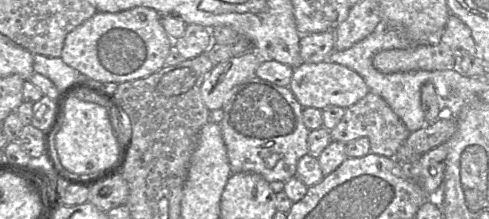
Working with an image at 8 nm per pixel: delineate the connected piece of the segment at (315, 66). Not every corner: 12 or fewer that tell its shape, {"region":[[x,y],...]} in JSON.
{"region":[[328,60],[301,63],[288,88],[303,108],[346,109],[370,92]]}

